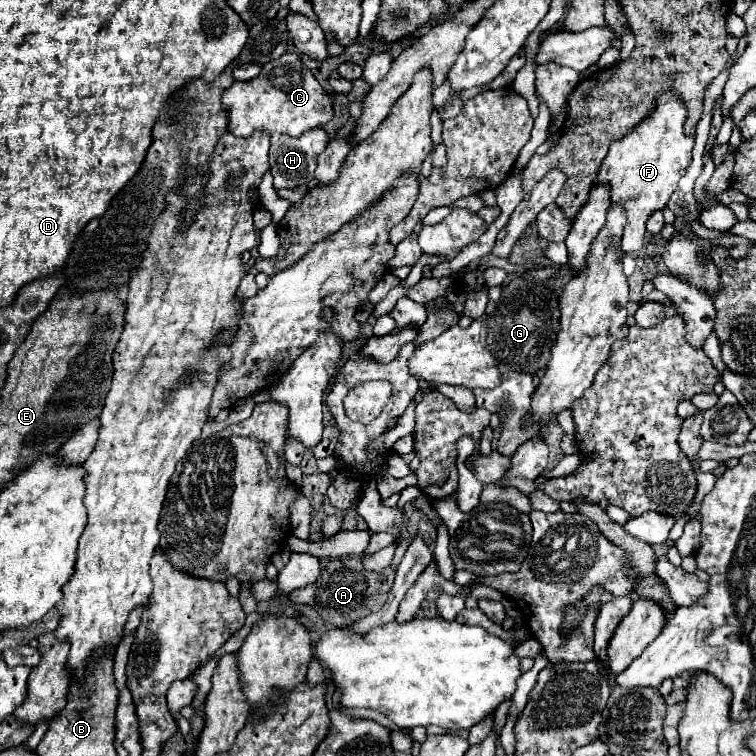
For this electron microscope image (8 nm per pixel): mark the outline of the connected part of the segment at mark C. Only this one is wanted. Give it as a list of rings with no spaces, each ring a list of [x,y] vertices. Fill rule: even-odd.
[[[294,52],[282,54],[278,60],[264,64],[258,78],[250,82],[234,82],[224,92],[224,104],[230,106],[228,130],[234,136],[250,136],[256,130],[300,136],[310,128],[324,126],[334,116],[330,96]]]

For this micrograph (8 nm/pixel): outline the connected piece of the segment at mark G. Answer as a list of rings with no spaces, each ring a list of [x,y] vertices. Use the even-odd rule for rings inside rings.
[[[530,270],[512,272],[510,276],[512,278],[502,284],[500,300],[490,302],[486,312],[468,328],[452,326],[436,340],[420,344],[408,360],[410,374],[428,382],[490,390],[498,386],[508,372],[538,374],[546,370],[560,328],[560,296],[552,288],[540,286],[540,282],[530,276]]]

